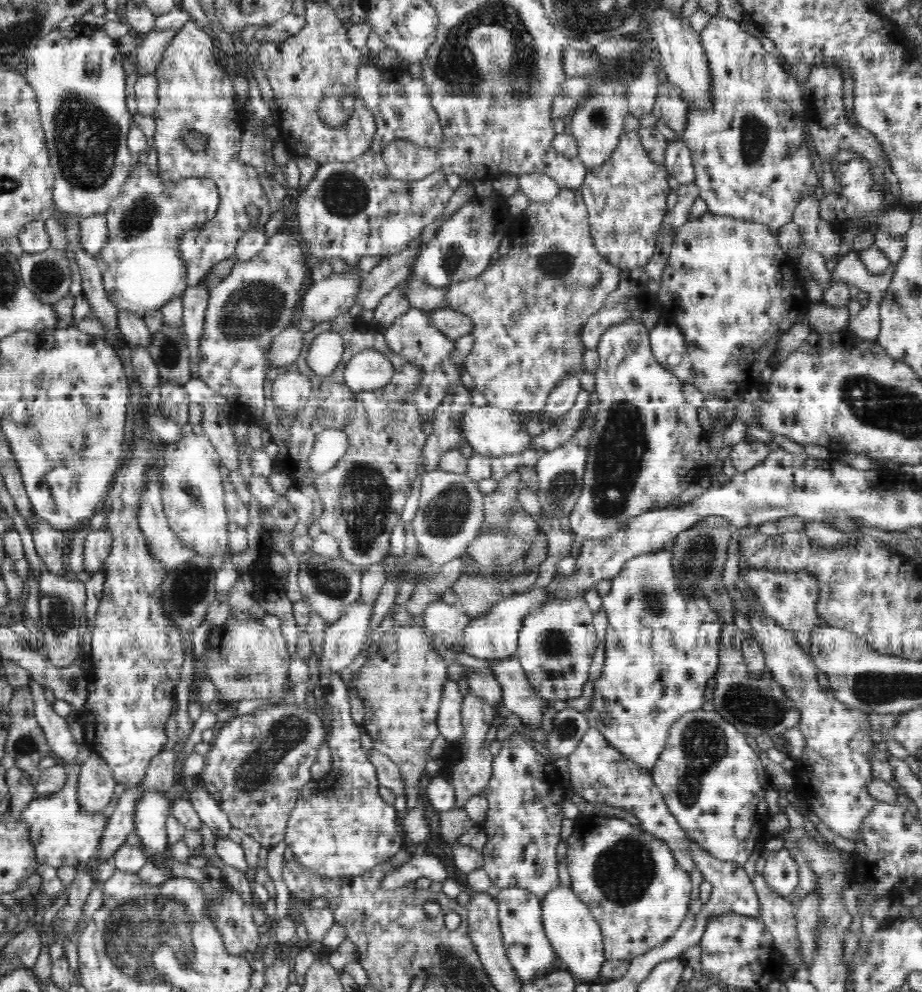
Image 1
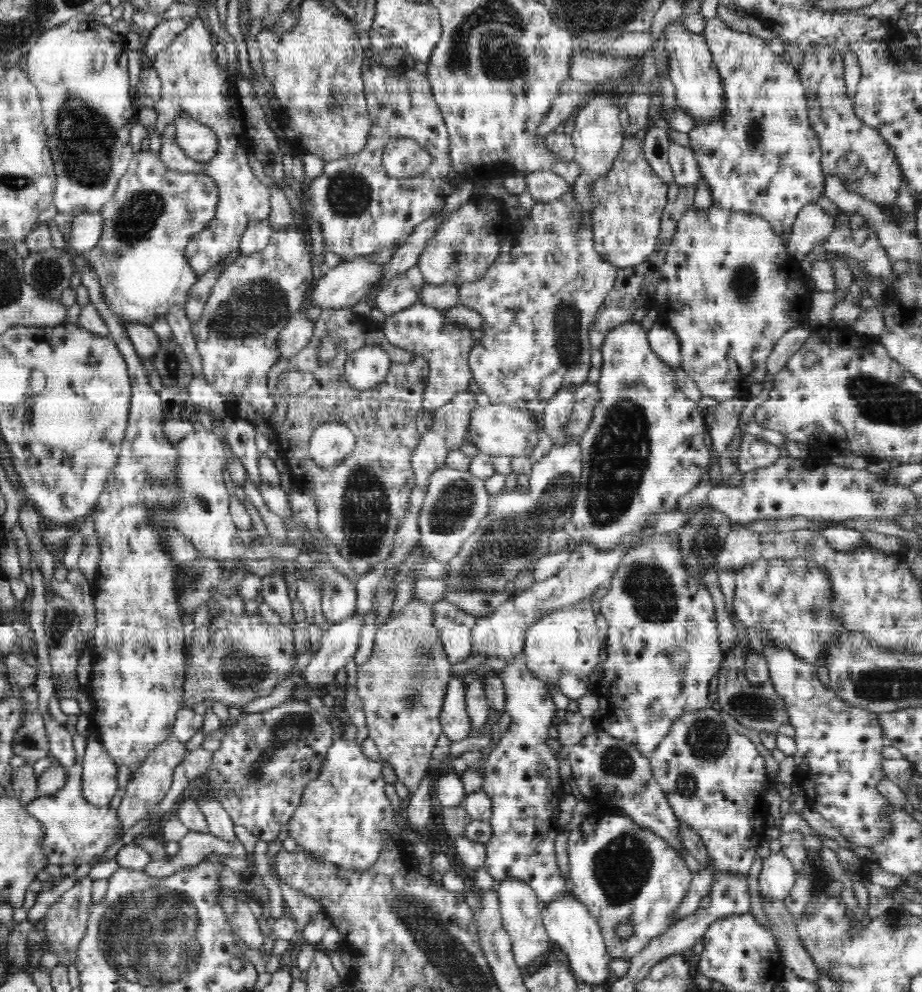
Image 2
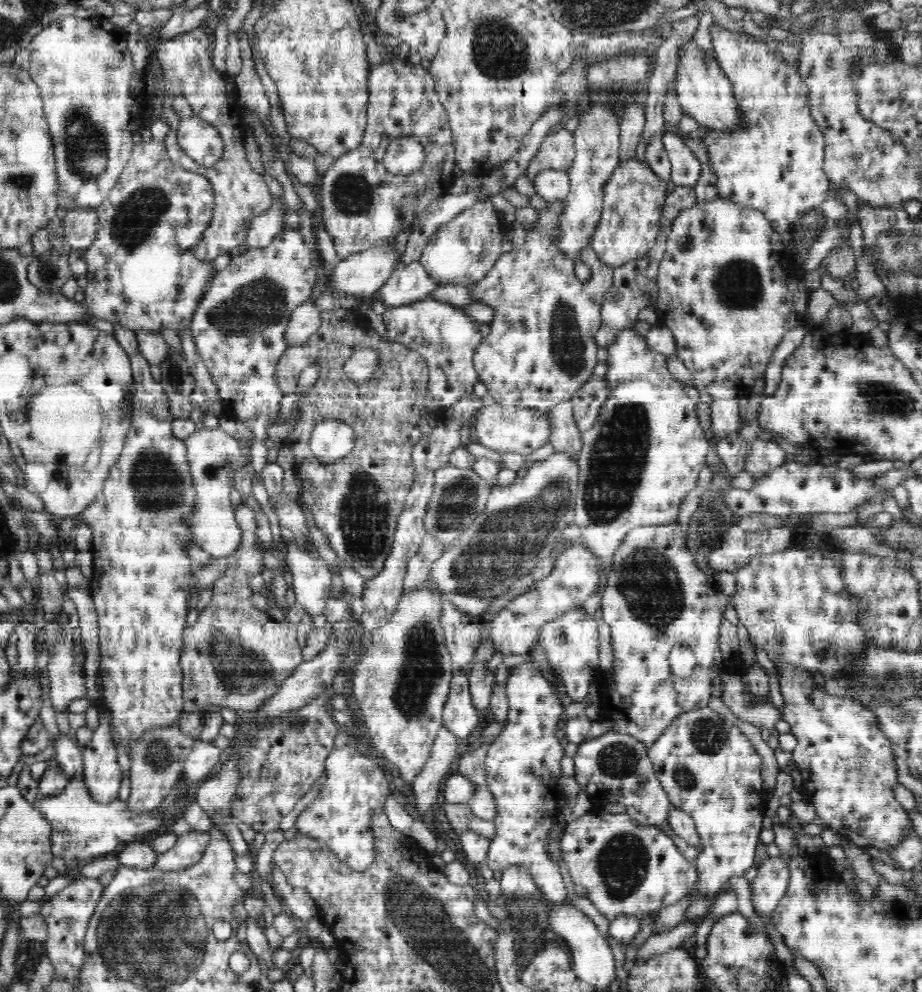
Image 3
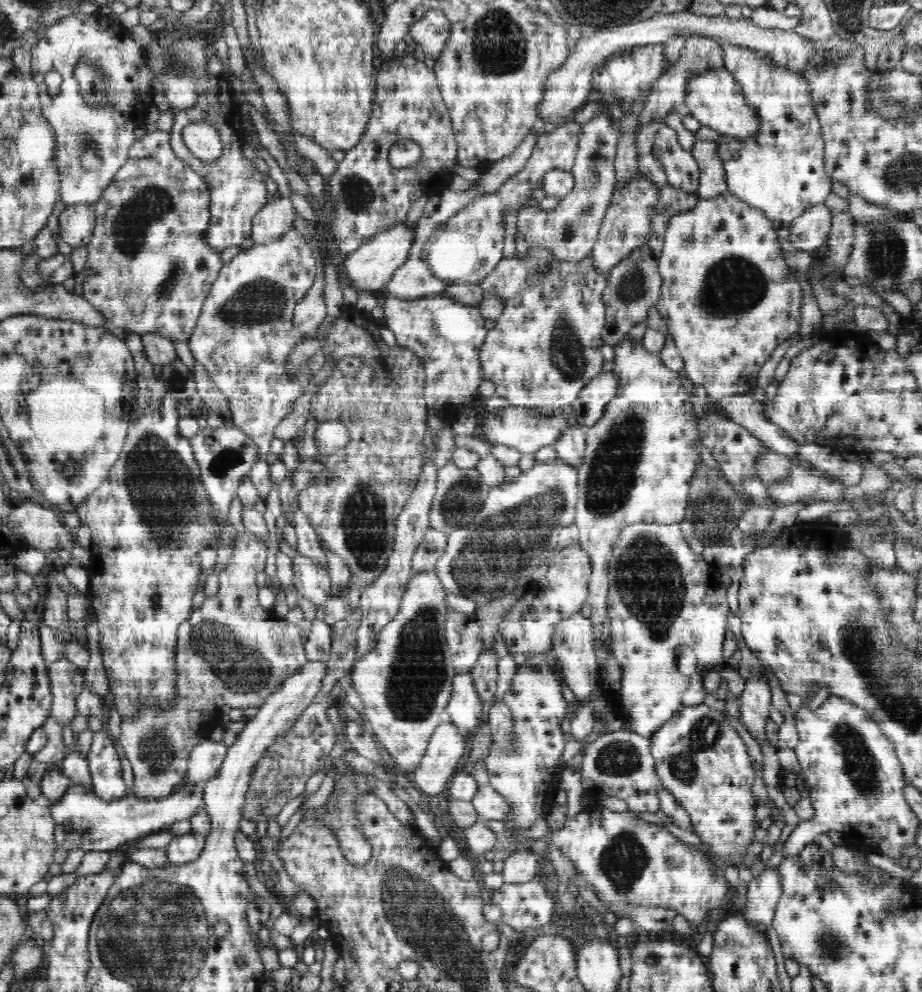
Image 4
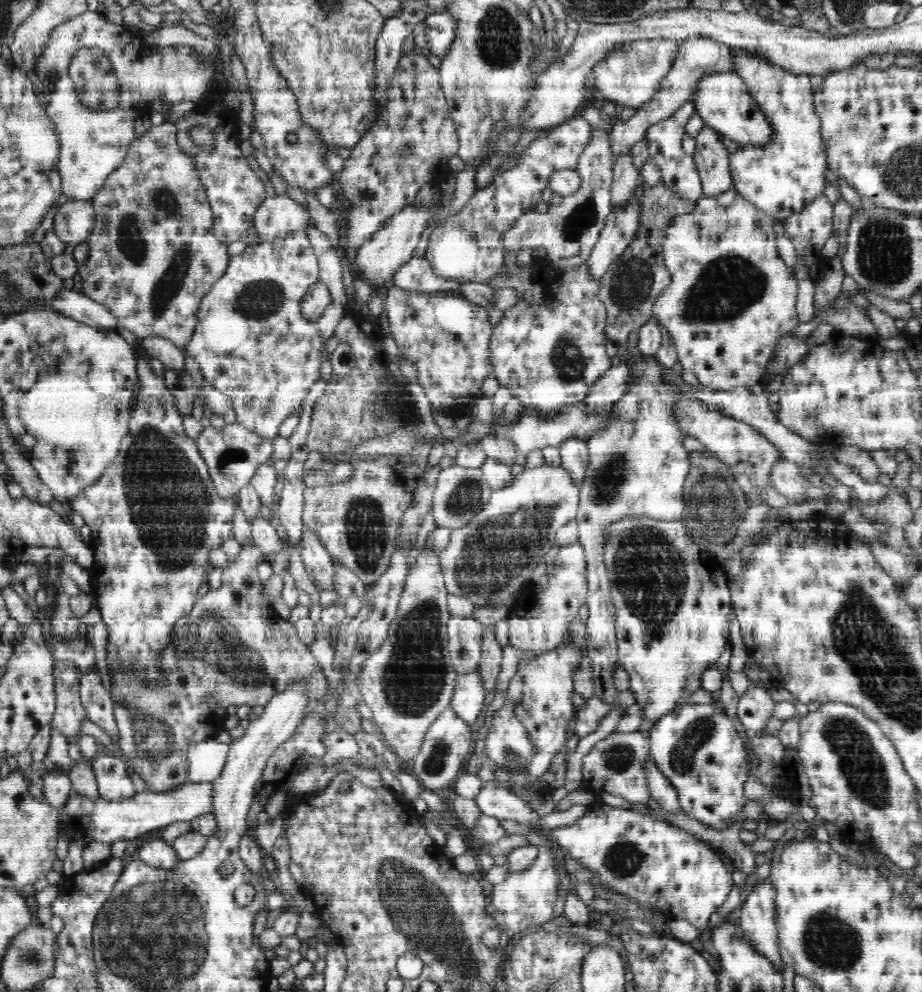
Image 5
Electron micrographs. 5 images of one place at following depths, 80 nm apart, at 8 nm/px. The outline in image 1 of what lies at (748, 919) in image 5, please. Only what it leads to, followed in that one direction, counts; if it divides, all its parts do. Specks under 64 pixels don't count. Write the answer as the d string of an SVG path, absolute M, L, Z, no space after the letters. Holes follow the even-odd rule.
M783 848L778 852L765 854L766 866L762 873L766 884L774 893L790 898L799 886L799 869L789 850Z

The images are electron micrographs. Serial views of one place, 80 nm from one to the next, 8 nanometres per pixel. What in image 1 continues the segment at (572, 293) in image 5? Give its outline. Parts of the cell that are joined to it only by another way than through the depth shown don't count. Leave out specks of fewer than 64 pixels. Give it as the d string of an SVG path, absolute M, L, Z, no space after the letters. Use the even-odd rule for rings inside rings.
M562 189L544 202L531 201L520 214L518 233L511 239L511 249L503 258L493 260L480 276L448 285L444 307L472 319L474 345L465 368L479 390L493 407L514 414L540 413L550 392L566 376L584 373L581 343L582 327L604 306L605 300L620 284L620 268L610 264L595 247L589 231L589 214L577 189Z

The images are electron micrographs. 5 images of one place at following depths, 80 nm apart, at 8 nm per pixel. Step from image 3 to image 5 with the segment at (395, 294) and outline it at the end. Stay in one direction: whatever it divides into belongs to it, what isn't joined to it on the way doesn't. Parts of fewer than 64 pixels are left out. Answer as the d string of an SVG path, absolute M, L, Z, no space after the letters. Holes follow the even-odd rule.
M412 257L395 273L390 283L408 292L455 292L461 283L456 278L438 276L426 257Z

